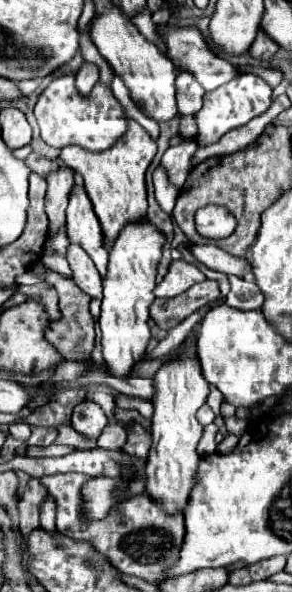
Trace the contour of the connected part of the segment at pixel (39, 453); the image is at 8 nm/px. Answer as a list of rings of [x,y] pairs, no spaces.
[[[50,445],[50,447],[28,447],[26,455],[32,455],[32,457],[64,457],[64,455],[70,455],[74,451],[76,449],[68,447],[68,445]]]

